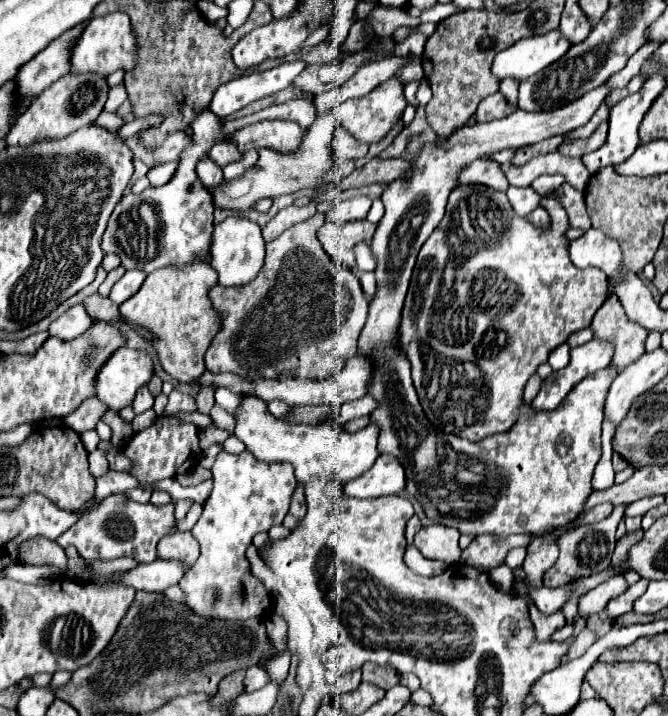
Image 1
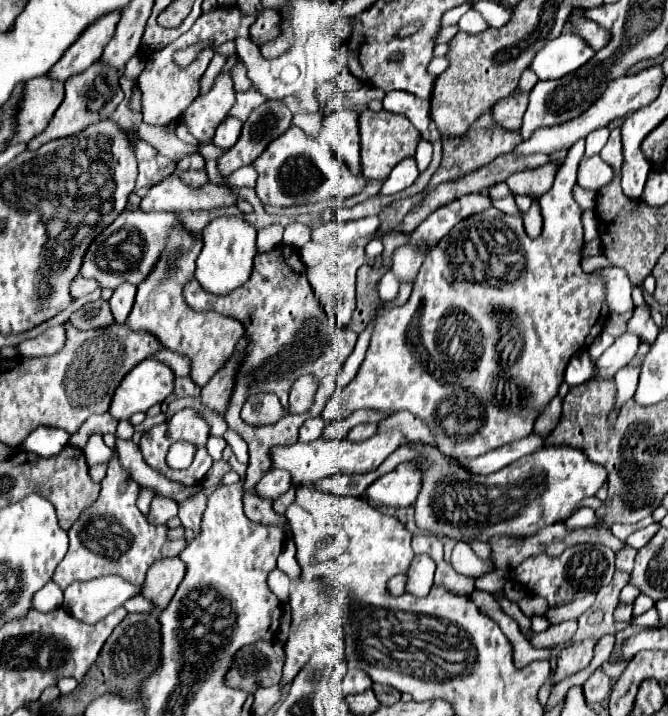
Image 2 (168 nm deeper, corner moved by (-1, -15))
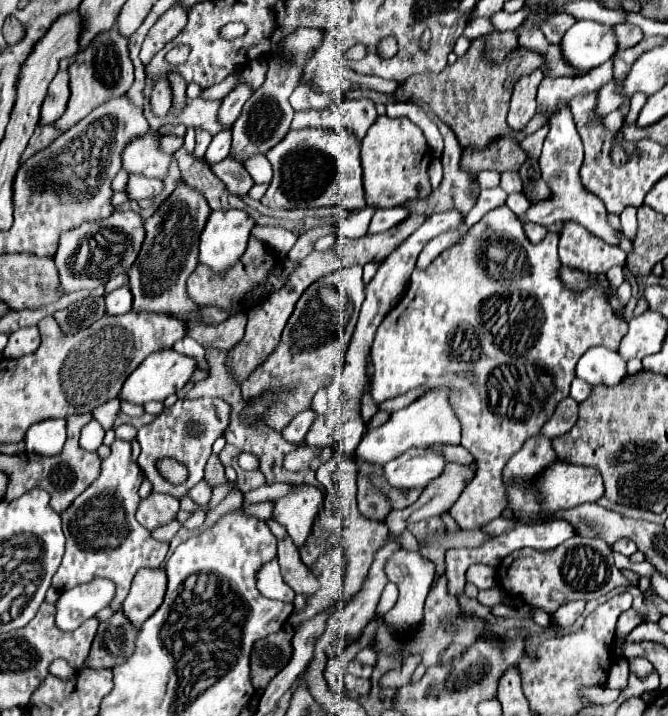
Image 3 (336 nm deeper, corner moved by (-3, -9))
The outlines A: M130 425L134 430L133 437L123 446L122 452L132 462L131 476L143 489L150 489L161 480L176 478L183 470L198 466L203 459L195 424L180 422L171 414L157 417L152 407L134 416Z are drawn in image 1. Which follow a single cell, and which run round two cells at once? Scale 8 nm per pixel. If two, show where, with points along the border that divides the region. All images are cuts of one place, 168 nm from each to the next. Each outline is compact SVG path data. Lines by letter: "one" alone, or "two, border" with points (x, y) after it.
A: two, border (158, 417), (148, 427), (144, 427), (134, 433)

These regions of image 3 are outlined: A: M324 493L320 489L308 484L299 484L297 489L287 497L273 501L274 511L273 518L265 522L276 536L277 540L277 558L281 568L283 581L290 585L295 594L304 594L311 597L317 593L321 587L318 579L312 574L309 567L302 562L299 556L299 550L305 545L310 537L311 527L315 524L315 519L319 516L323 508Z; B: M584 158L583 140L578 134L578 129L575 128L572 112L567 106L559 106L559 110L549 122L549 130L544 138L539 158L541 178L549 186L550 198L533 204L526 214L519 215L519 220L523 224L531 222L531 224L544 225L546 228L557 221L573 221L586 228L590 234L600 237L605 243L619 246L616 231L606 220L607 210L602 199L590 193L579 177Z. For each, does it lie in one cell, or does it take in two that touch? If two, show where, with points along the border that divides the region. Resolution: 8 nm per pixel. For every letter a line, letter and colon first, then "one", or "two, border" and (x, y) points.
A: two, border (272, 518), (283, 526), (292, 543), (299, 549)
B: one

